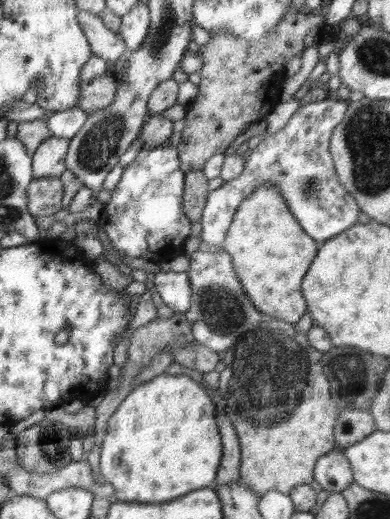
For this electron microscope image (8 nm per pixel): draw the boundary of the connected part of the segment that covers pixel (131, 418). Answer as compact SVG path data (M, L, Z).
M164 372L134 387L108 419L106 434L100 446L100 472L105 482L115 488L118 501L164 503L196 488L213 486L222 458L222 441L214 411L215 404L204 387L188 375L169 375Z

